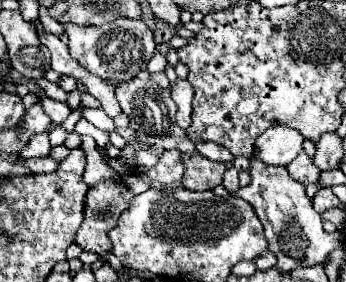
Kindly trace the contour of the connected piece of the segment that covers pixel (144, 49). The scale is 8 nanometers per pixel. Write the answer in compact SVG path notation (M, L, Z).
M117 18L101 28L91 26L77 26L77 24L63 24L65 34L69 36L69 54L91 74L99 78L109 78L117 82L125 82L135 78L151 60L155 52L153 32L147 28L143 20L131 18Z

